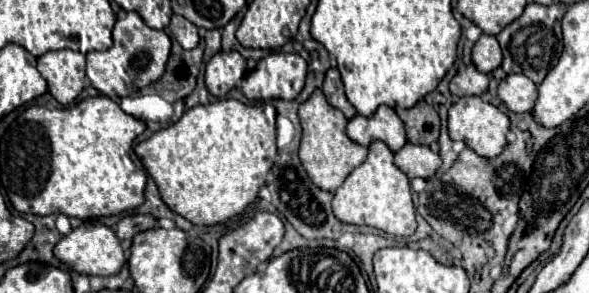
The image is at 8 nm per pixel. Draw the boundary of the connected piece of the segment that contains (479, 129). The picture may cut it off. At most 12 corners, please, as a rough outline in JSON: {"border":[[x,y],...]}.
{"border":[[479,96],[449,108],[449,136],[483,158],[507,146],[509,118]]}

